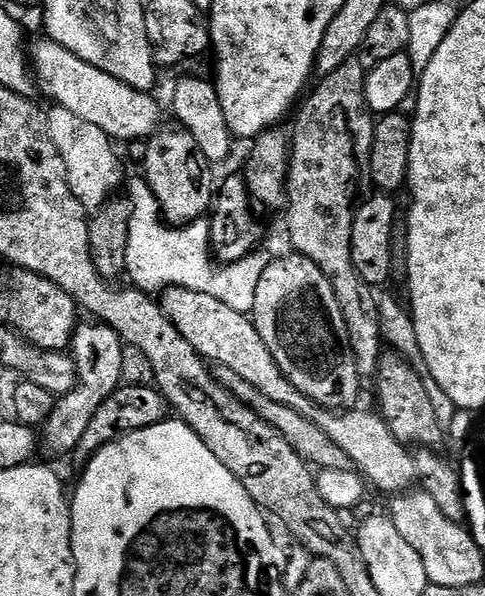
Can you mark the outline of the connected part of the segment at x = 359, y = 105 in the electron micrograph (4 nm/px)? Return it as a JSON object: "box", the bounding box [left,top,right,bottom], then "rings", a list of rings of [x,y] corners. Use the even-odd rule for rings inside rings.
{"box":[286,59,385,378],"rings":[[[352,59],[341,64],[341,67],[333,71],[327,77],[322,78],[315,90],[310,90],[309,96],[302,102],[298,110],[299,122],[293,131],[293,140],[290,142],[290,162],[286,180],[286,204],[287,211],[287,237],[291,240],[291,249],[301,256],[307,257],[333,283],[333,295],[337,295],[337,303],[341,303],[341,311],[345,315],[345,327],[349,331],[349,339],[353,347],[353,355],[357,359],[357,371],[360,378],[374,378],[379,372],[379,360],[385,352],[383,328],[379,322],[379,301],[375,297],[376,290],[361,275],[357,275],[357,267],[353,267],[353,251],[351,240],[353,239],[353,219],[355,211],[364,200],[363,189],[370,190],[371,148],[373,147],[373,131],[376,118],[367,107],[365,99],[365,79],[367,69],[362,61]]]}

